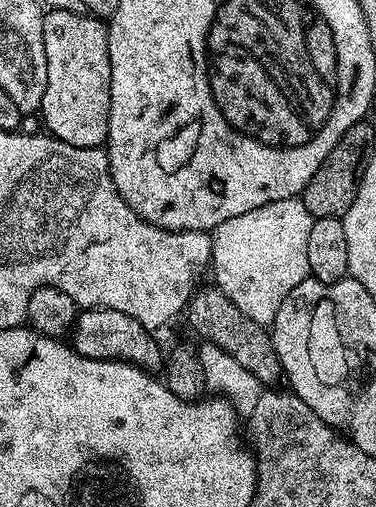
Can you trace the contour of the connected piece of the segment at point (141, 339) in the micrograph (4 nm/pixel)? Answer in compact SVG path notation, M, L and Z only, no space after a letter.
M91 307L78 314L71 332L71 346L88 359L115 359L119 363L132 363L143 371L156 372L163 363L163 351L156 343L154 332L147 330L135 317L119 313L115 309Z

